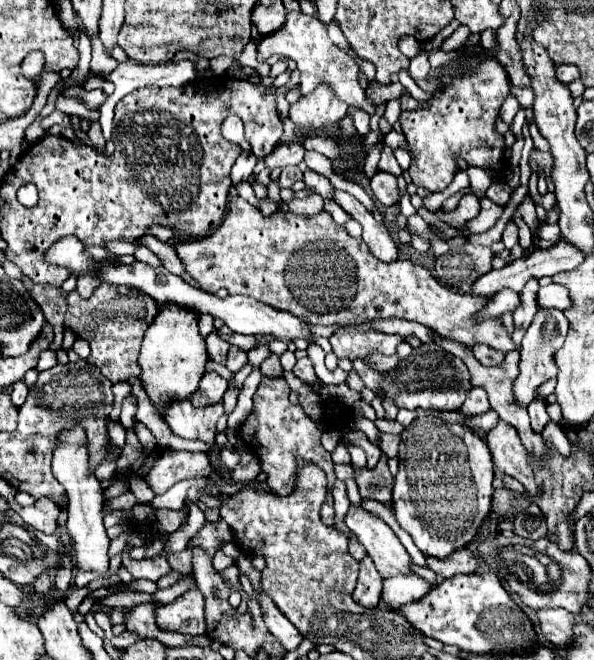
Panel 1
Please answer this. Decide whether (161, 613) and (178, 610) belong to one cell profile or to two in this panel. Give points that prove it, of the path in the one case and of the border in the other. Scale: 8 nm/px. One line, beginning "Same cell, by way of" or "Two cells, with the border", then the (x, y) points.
Same cell, by way of (169, 611)

